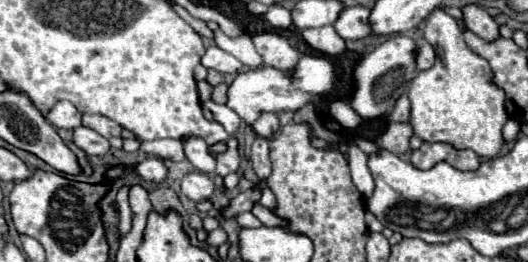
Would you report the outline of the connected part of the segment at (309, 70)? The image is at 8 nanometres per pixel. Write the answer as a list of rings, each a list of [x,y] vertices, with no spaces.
[[[303,56],[297,64],[295,78],[289,78],[285,72],[261,66],[249,72],[241,72],[235,76],[227,90],[227,106],[235,110],[241,120],[253,124],[263,110],[267,112],[281,112],[281,110],[299,110],[303,104],[313,100],[315,96],[325,96],[331,92],[335,82],[335,64],[329,58],[317,56]]]

